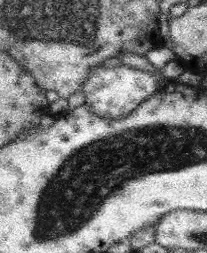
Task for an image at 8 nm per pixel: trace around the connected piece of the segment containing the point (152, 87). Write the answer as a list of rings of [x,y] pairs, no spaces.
[[[122,64],[110,68],[97,65],[90,71],[89,78],[81,91],[85,95],[85,102],[91,105],[95,114],[104,119],[121,118],[133,113],[139,105],[147,101],[149,97],[153,97],[167,81],[166,77],[163,82],[149,72],[131,68],[128,65]]]

